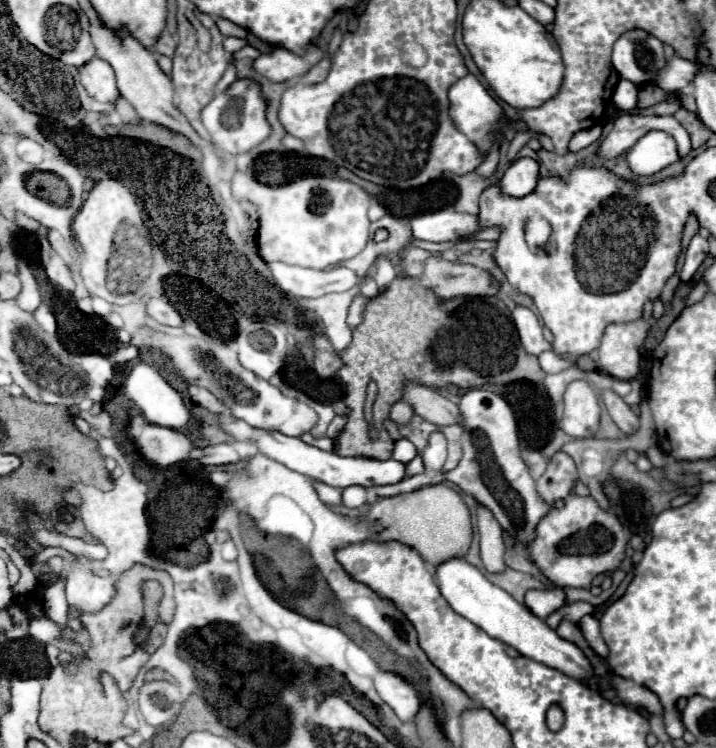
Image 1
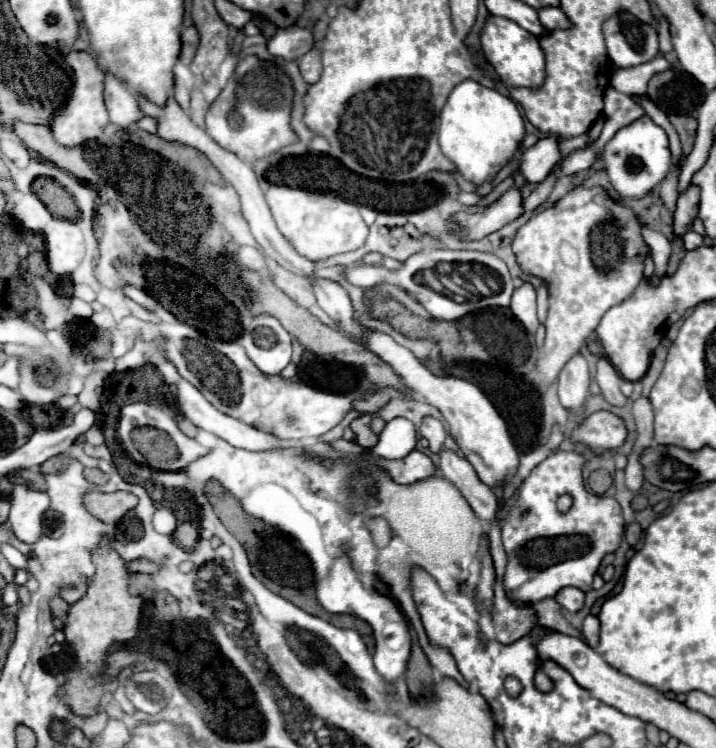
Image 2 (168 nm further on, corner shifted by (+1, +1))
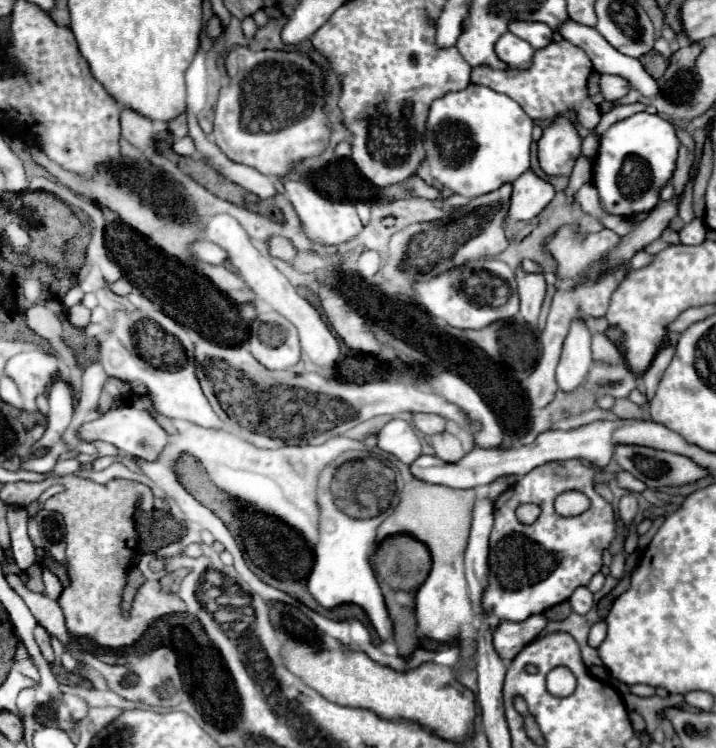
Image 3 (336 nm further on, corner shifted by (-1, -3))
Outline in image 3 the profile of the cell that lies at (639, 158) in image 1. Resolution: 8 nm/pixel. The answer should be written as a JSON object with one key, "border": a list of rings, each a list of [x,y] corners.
{"border":[[[642,111],[614,123],[602,137],[594,163],[594,187],[600,193],[604,209],[626,219],[642,211],[652,211],[660,201],[662,187],[676,169],[676,155],[678,137],[674,125],[666,119]]]}

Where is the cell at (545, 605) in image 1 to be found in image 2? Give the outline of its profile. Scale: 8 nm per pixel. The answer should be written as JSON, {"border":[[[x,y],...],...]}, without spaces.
{"border":[[[564,587],[564,589],[556,595],[556,601],[558,601],[562,607],[566,607],[570,613],[576,613],[576,611],[580,611],[580,609],[584,607],[584,597],[586,597],[584,591],[580,591],[580,589],[576,589],[576,587]]]}

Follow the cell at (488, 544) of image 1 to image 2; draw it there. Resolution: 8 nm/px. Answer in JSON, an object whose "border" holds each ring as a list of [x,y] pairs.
{"border":[[[446,447],[440,449],[438,457],[440,457],[440,475],[460,489],[460,493],[464,495],[464,499],[470,503],[470,507],[476,511],[480,519],[492,521],[496,515],[496,507],[498,507],[496,495],[492,493],[488,485],[484,485],[478,479],[468,459],[458,457],[454,451]]]}

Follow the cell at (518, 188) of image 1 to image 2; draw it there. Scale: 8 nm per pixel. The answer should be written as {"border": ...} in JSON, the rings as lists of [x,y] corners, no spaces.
{"border":[[[542,137],[536,145],[524,151],[524,161],[520,173],[524,175],[526,183],[540,183],[544,181],[552,169],[562,161],[558,139],[556,137]]]}

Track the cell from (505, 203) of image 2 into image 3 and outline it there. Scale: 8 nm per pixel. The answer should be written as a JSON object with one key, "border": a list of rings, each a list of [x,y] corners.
{"border":[[[526,171],[512,183],[512,195],[510,195],[510,209],[506,219],[510,221],[528,221],[542,213],[542,209],[552,201],[554,187],[534,175],[532,171]]]}

